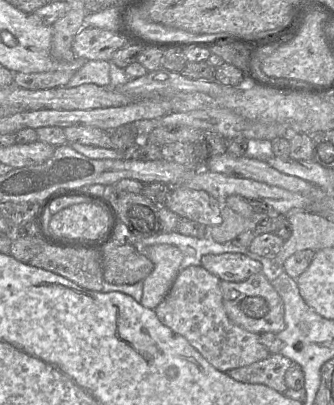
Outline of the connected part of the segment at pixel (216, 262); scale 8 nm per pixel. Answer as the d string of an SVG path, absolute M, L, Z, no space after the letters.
M236 252L203 255L201 266L221 281L228 282L242 282L262 272L262 264L259 261Z

